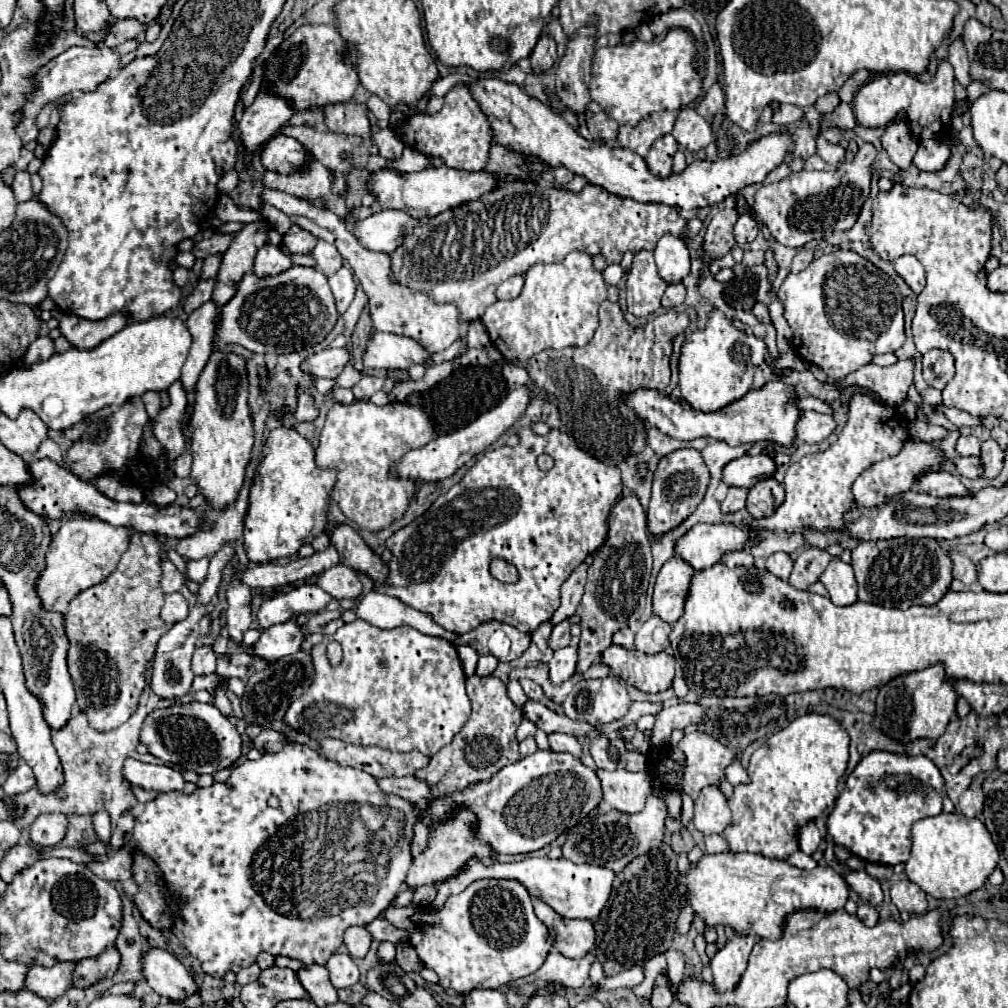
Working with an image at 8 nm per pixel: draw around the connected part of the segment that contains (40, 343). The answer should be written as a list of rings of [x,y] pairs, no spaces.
[[[40,336],[36,338],[26,356],[24,356],[24,364],[34,364],[34,362],[44,362],[46,358],[50,358],[54,354],[54,340],[50,336]]]

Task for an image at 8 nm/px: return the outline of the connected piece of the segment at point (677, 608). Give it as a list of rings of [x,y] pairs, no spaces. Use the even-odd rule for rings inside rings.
[[[670,558],[658,572],[654,584],[654,614],[658,614],[664,622],[674,624],[684,610],[686,590],[690,590],[690,578],[696,570],[682,562],[682,558]]]

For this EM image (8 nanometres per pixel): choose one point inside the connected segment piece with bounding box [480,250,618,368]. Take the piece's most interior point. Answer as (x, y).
(558, 307)

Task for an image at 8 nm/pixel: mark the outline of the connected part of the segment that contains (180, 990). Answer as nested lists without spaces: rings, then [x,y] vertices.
[[[148,948],[142,956],[142,976],[150,988],[170,1000],[184,1000],[198,992],[194,978],[182,966],[182,962],[164,948]]]

